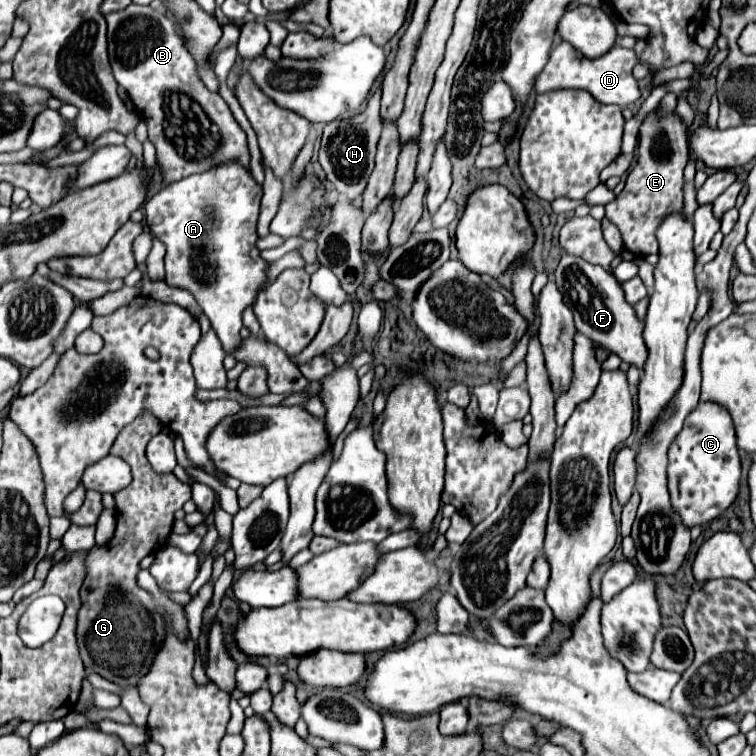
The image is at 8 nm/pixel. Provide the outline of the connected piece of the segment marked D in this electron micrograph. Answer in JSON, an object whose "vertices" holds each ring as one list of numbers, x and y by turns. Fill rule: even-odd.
{"vertices":[[561,42,559,46,553,48,547,66,537,76,535,90,549,92,557,88,583,88,583,90,589,90,593,98,599,100,601,104,617,104,625,108,641,98,639,84,631,74,635,64,637,64,637,54,629,48,614,46,607,54,591,60,591,58,585,58,581,52,577,52,577,48,573,48,569,42]]}

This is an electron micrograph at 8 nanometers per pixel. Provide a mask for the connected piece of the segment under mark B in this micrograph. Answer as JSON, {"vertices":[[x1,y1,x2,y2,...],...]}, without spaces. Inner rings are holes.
{"vertices":[[129,4,121,12,111,12,107,20,109,60,113,76,123,86,139,114,149,126,149,140,157,148,157,162,167,185,185,176,205,172,213,164,237,160,249,168,245,132,239,128,225,100,205,88,197,64,179,40,173,22,151,6]]}

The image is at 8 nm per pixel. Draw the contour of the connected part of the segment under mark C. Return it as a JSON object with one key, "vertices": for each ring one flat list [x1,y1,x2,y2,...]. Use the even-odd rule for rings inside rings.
{"vertices":[[697,404,669,448,669,494,671,506,687,528,705,526,721,516,739,494,741,460,735,444,733,418,719,404]]}

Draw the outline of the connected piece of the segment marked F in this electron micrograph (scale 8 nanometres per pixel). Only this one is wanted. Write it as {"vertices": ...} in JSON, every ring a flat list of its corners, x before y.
{"vertices":[[563,254,557,270,555,270,557,290,563,294,565,306,573,312,575,328,601,344,609,352,621,356,627,364,637,364,639,370,647,360,647,348,643,342,643,320,637,318,635,308,625,302,625,294,617,278,599,264,591,264,579,256]]}

